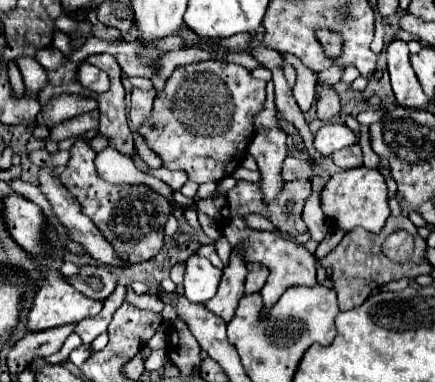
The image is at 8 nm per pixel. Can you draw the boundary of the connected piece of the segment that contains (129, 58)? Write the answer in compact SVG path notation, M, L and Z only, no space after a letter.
M55 31L55 35L53 35L53 45L55 45L57 49L61 49L73 63L81 63L83 59L87 59L87 57L93 55L93 53L111 53L113 57L117 57L117 63L121 65L121 69L127 73L127 76L146 77L149 79L156 73L151 66L154 65L161 55L161 52L165 53L168 51L175 51L175 49L185 49L185 47L187 47L185 39L181 39L179 35L173 35L173 37L167 37L167 39L154 41L152 44L145 45L145 47L141 47L141 45L135 42L127 41L127 39L105 41L105 39L99 39L99 37L89 37L83 45L79 45L77 49L73 49L73 47L71 47L71 45L73 45L73 43L71 43L71 37L69 37L67 33L63 33L63 31Z

